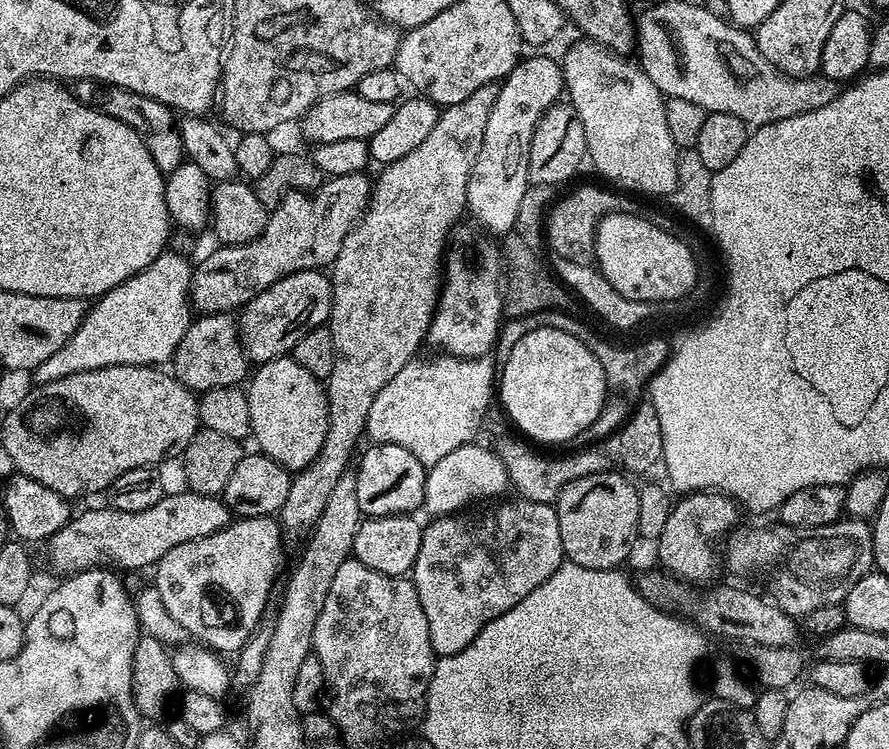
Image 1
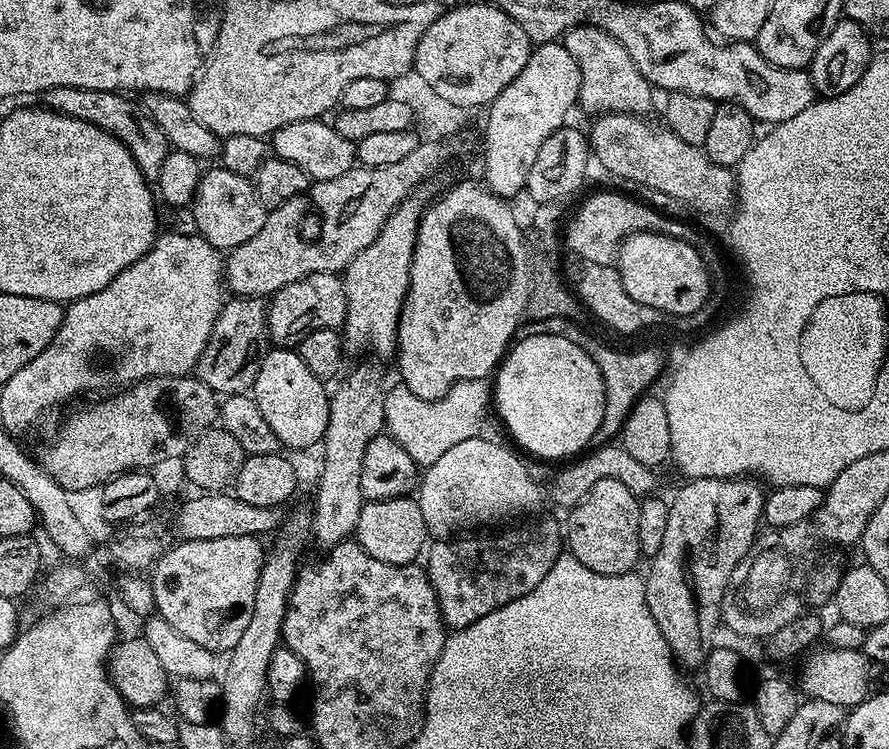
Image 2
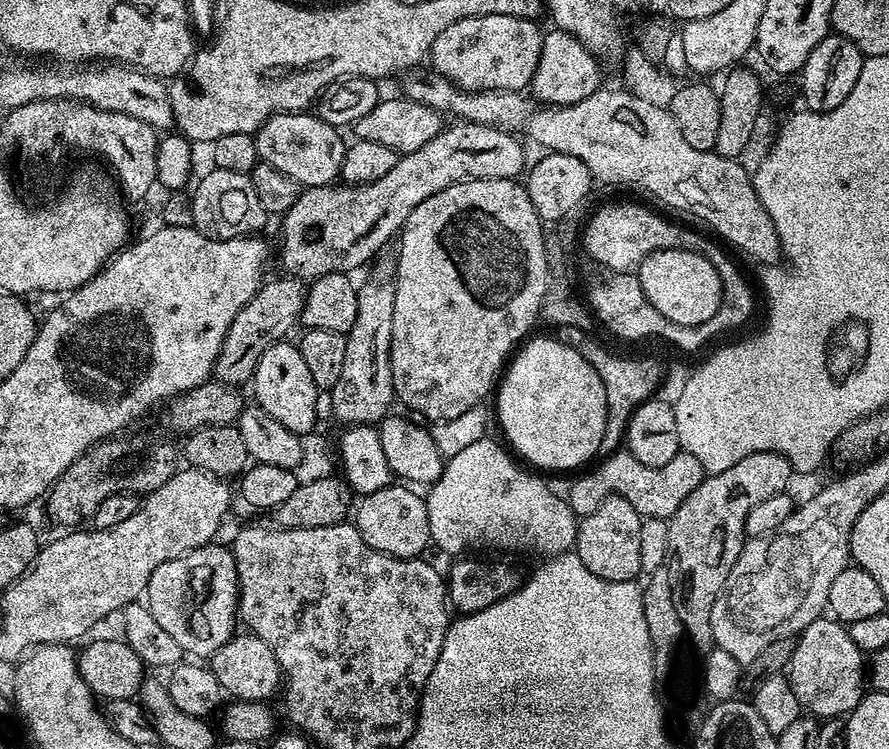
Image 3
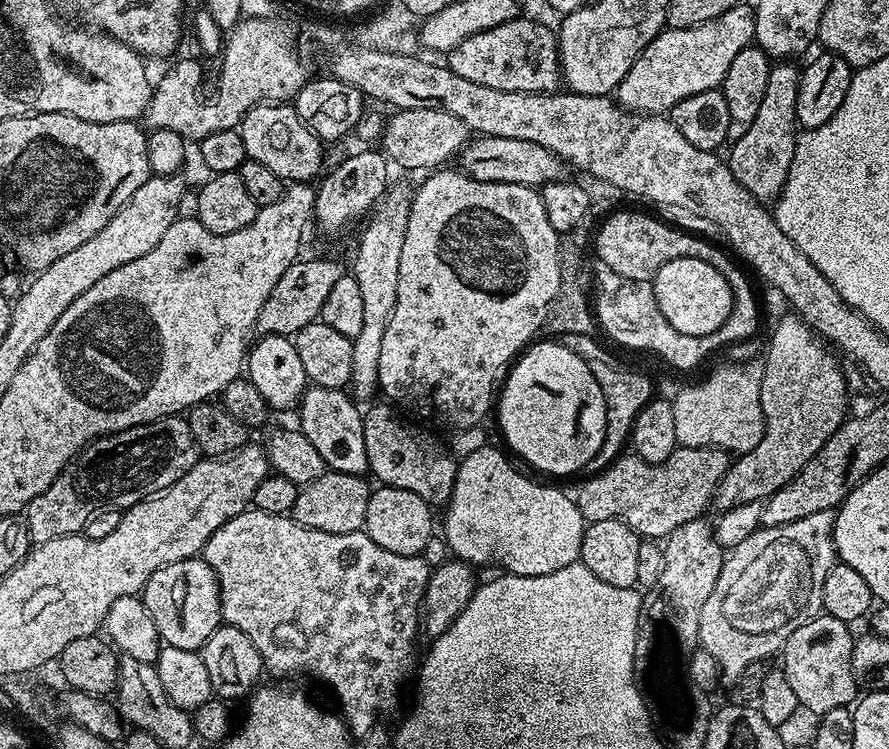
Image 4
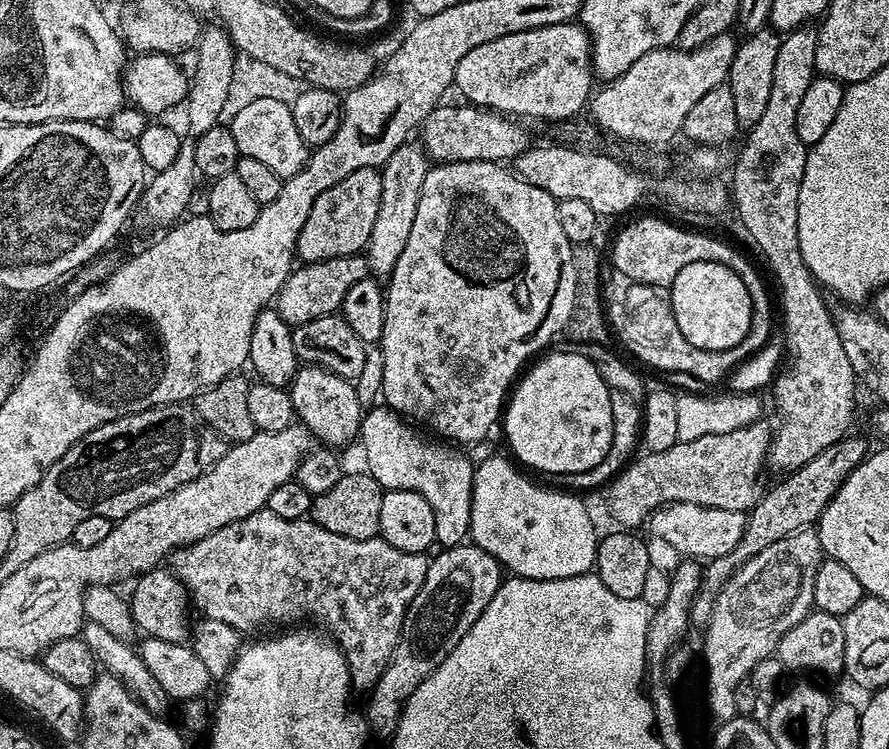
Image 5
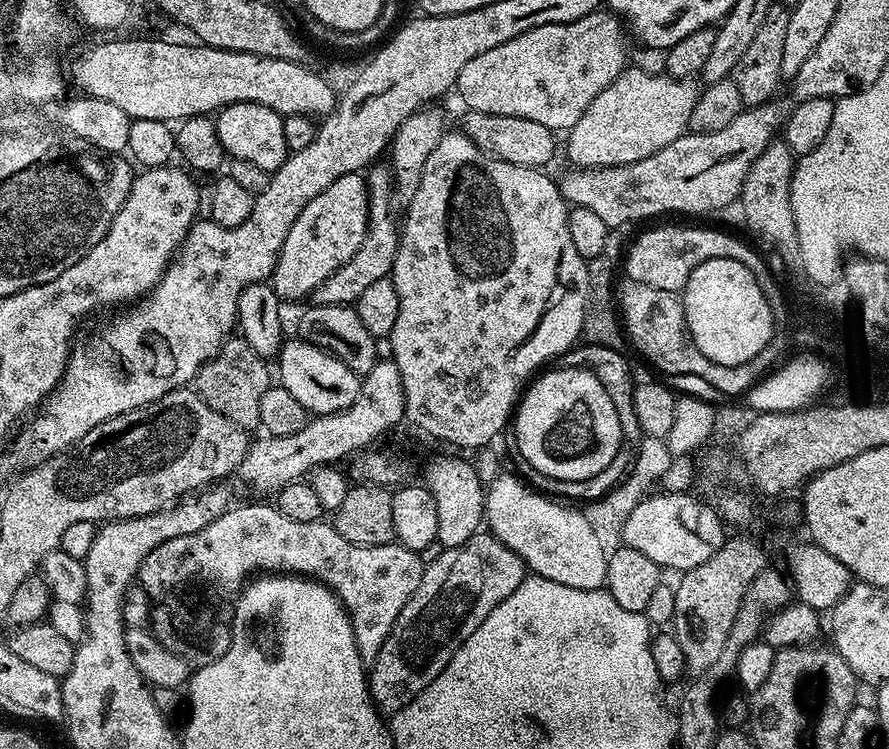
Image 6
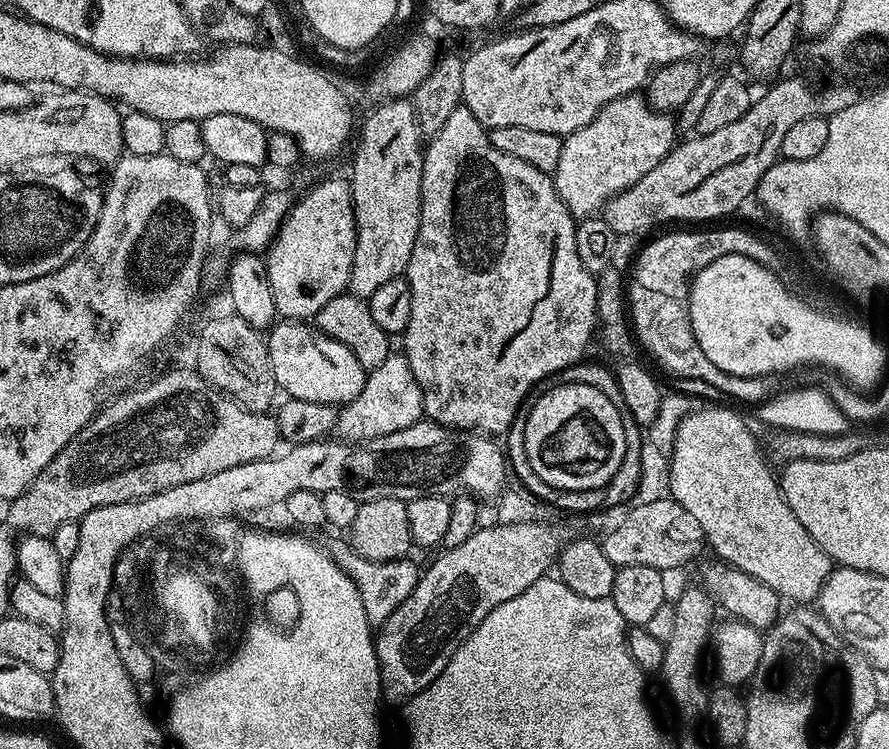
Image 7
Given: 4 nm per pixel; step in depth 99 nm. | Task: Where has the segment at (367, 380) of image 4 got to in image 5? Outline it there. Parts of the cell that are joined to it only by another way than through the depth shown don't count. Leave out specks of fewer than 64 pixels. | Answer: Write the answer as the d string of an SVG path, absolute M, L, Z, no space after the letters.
M409 142L398 146L380 168L382 202L378 202L378 215L374 217L374 230L370 230L366 249L368 270L373 277L387 278L391 276L394 266L398 266L398 257L406 247L410 230L414 226L418 198L422 198L422 182L426 182L429 167L428 154L423 147L419 143Z

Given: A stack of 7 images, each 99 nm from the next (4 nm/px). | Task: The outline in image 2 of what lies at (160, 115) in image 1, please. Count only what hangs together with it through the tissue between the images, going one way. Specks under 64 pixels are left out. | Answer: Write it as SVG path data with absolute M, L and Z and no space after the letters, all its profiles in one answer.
M74 86L51 88L42 96L43 107L50 108L53 112L61 112L63 116L73 116L79 120L90 122L122 141L130 150L134 162L138 162L145 180L156 182L159 181L162 174L162 162L166 162L170 145L160 127L152 121L150 114L144 109L143 103L136 101L135 104L132 100L135 99L128 94L82 90Z

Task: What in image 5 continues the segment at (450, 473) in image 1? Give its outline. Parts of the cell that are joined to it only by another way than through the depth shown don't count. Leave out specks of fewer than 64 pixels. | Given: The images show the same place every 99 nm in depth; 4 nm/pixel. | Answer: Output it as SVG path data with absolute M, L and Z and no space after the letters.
M495 454L475 465L468 530L471 543L486 550L486 554L499 562L501 569L508 571L509 568L512 576L531 580L557 580L589 575L596 566L598 535L596 536L596 524L592 521L587 506L580 501L583 499L568 490L551 492L548 488L536 488L535 482L527 480L519 472L521 469L511 459L508 460Z

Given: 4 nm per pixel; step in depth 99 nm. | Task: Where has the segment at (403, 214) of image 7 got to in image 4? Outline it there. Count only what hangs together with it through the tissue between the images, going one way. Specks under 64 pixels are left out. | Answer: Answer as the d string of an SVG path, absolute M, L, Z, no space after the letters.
M297 258L290 270L278 278L278 286L266 298L266 306L258 314L256 332L270 336L295 337L302 326L310 326L320 320L322 306L326 306L326 298L330 298L330 290L334 290L334 282L346 275L346 268L336 260L304 260Z

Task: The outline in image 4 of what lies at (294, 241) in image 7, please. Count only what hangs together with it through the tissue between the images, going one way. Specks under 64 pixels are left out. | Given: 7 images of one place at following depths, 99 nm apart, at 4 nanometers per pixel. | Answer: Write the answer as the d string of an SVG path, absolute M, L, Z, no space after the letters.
M380 150L356 152L353 156L346 157L328 177L325 175L319 181L316 188L315 223L318 222L326 232L340 232L355 220L363 221L389 191L388 168L390 169L390 161Z

